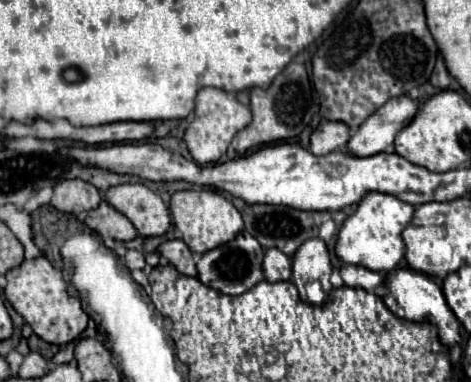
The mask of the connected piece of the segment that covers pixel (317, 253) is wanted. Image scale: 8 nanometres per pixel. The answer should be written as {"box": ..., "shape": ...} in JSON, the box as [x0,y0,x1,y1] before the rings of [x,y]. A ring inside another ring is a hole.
{"box":[293,239,333,301],"shape":[[[307,239],[307,243],[303,243],[295,255],[293,255],[293,283],[299,289],[299,297],[303,301],[307,301],[305,297],[305,285],[309,281],[321,281],[323,291],[329,293],[333,287],[329,283],[333,265],[327,253],[327,247],[321,239]]]}

